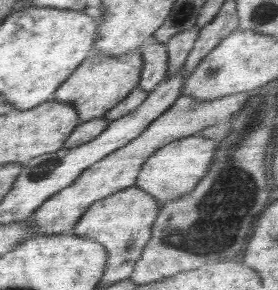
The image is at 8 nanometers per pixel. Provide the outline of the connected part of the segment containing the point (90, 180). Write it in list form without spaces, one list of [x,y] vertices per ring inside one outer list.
[[[246,91],[219,97],[212,101],[200,101],[189,95],[181,95],[170,109],[152,121],[136,139],[85,169],[80,173],[80,177],[72,182],[72,185],[51,195],[40,207],[37,207],[29,223],[31,233],[34,236],[67,233],[67,229],[75,227],[92,203],[135,185],[142,164],[157,149],[168,145],[171,141],[178,141],[183,137],[196,134],[201,129],[226,118],[230,119],[234,112],[240,111],[245,106],[250,94],[253,93]]]

